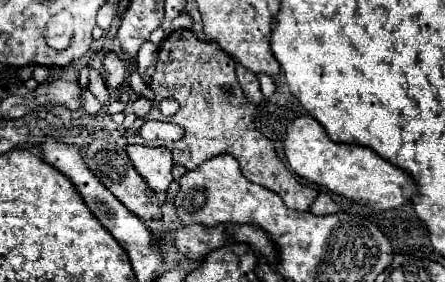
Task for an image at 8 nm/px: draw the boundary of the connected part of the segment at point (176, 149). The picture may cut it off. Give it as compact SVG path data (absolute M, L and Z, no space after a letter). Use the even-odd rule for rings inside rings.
M180 29L174 31L164 39L164 43L158 49L158 63L156 73L152 75L152 91L156 93L154 107L148 111L146 117L136 119L130 129L126 129L126 141L129 144L140 144L148 147L165 146L174 155L174 163L184 165L186 169L196 169L204 161L216 157L216 155L232 155L240 163L240 171L244 177L256 185L262 185L276 195L282 197L282 201L296 211L308 211L314 199L318 197L318 189L312 185L302 183L290 169L284 167L280 157L276 155L272 143L254 127L254 103L242 93L240 85L234 87L234 95L226 95L222 85L234 85L236 73L234 73L234 59L228 57L222 49L216 49L212 43L200 41L194 31ZM166 97L178 99L180 111L174 117L164 117L160 113L158 103ZM146 121L170 121L178 123L186 129L184 139L180 141L154 141L149 142L140 135L140 127Z

